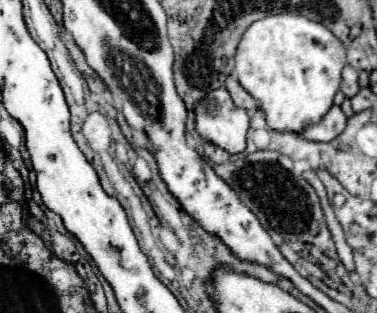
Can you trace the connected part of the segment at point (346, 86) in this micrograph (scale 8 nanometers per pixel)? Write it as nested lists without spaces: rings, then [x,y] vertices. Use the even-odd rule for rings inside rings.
[[[345,65],[345,67],[343,67],[343,73],[341,73],[341,91],[343,91],[345,97],[349,97],[349,99],[359,91],[357,77],[359,77],[359,73],[357,73],[351,65]]]

